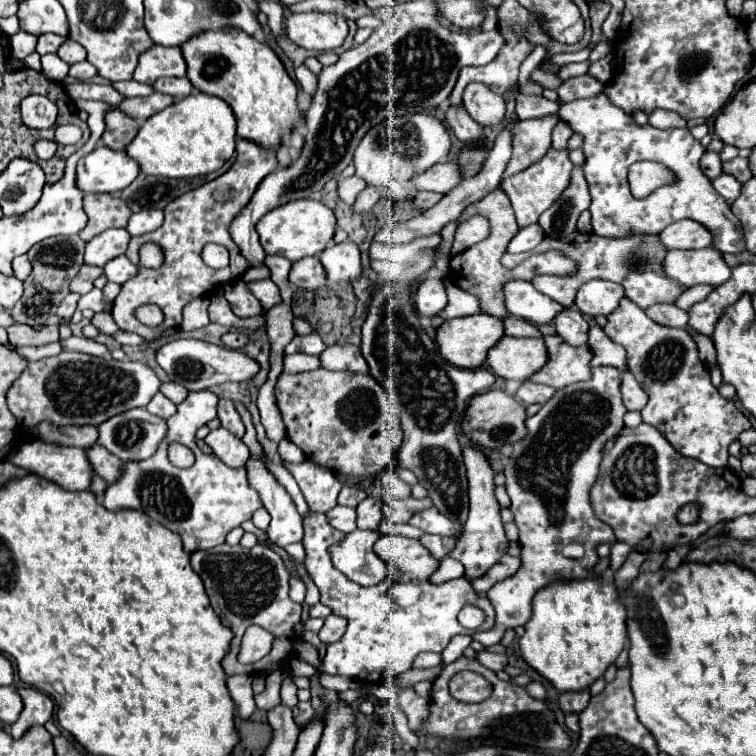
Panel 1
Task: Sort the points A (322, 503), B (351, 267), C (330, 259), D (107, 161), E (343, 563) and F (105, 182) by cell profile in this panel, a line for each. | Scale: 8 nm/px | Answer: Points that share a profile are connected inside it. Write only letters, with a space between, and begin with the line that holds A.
A
B C
D F
E

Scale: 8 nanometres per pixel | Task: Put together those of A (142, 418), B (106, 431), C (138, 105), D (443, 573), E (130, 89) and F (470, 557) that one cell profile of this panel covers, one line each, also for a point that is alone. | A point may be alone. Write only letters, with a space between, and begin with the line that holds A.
A B
C
D
E
F

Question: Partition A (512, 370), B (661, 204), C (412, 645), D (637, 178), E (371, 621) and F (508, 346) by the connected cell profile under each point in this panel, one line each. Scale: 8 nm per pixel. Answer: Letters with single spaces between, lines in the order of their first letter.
A F
B
C E
D

